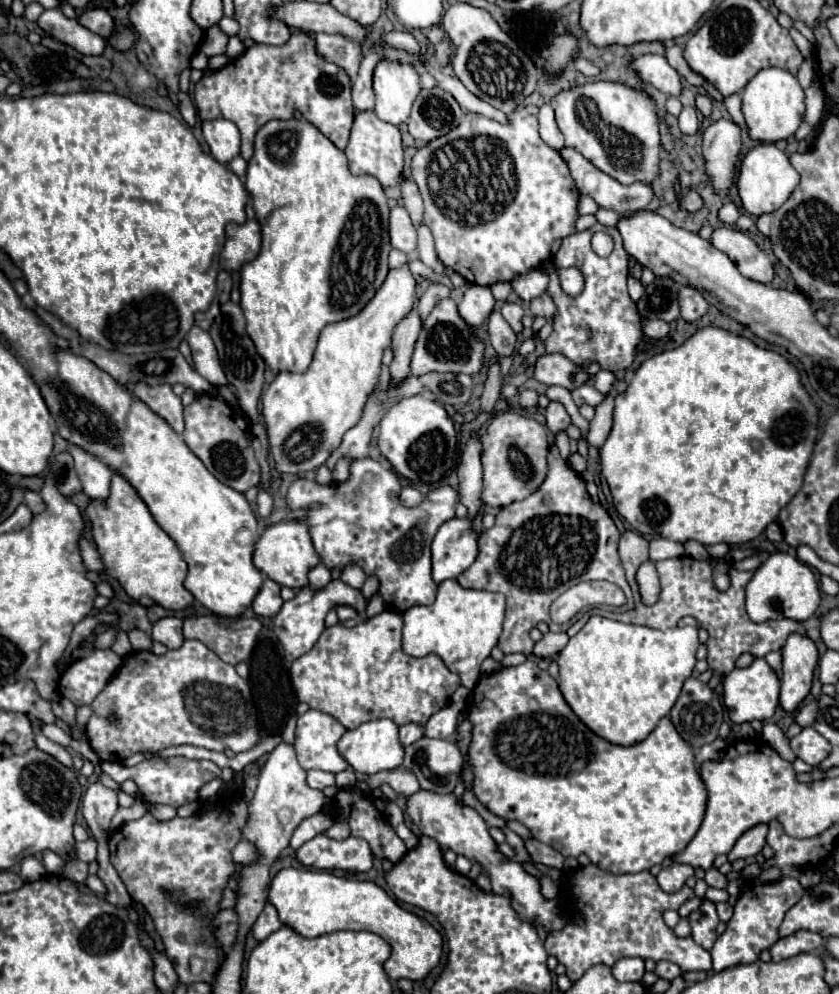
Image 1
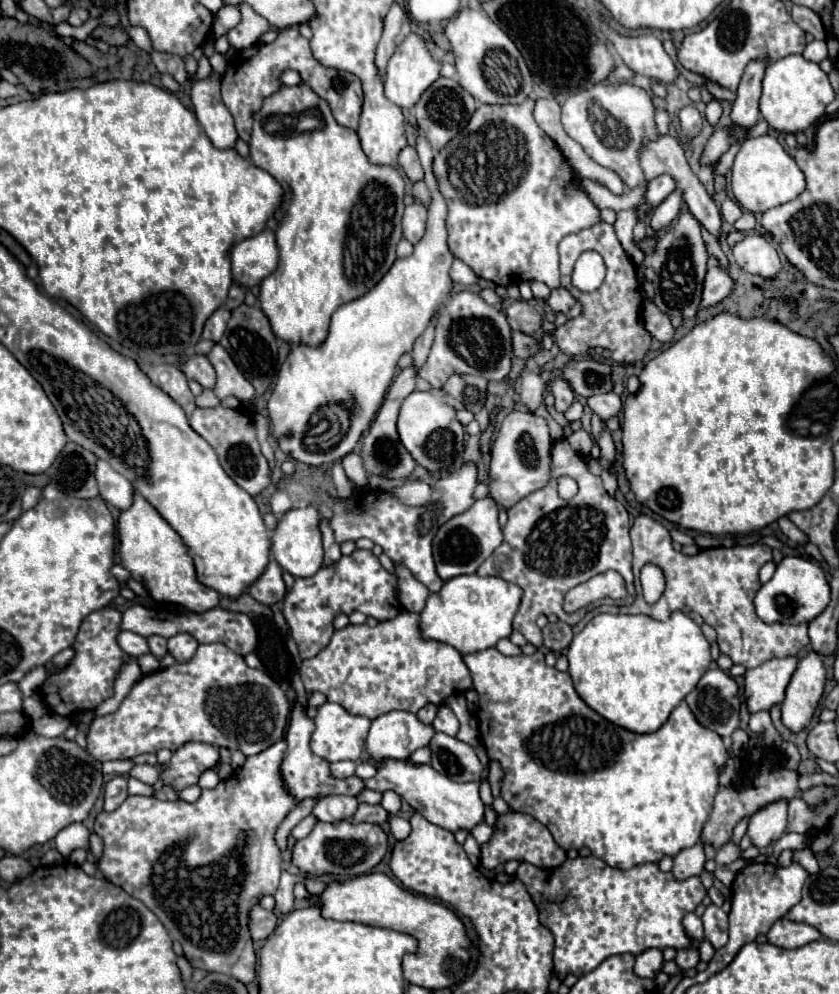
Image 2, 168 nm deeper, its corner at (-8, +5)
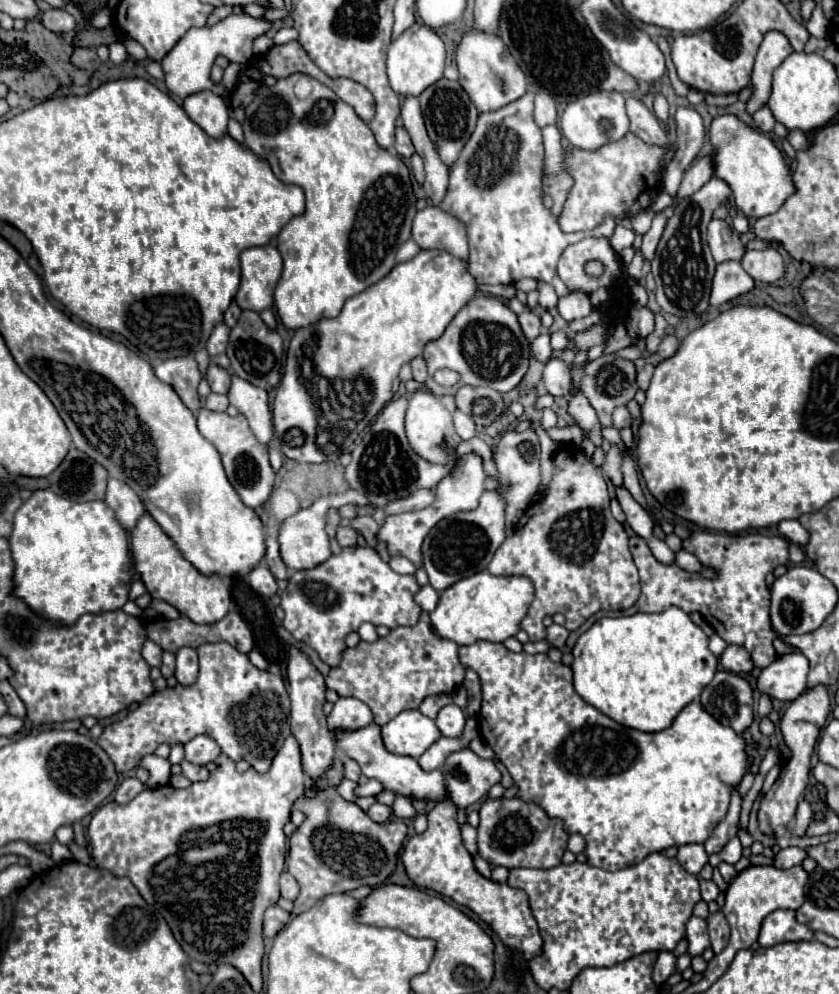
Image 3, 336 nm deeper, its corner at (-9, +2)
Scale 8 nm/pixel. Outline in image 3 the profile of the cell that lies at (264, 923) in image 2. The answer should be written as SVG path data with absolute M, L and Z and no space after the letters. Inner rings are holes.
M278 905L270 907L264 913L264 937L274 937L288 923L288 917L290 917L290 913L280 909Z

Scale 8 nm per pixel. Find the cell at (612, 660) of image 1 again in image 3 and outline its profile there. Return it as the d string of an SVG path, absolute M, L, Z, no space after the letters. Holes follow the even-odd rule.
M670 607L662 613L604 617L580 635L572 649L572 655L574 687L578 695L616 723L646 733L656 733L670 727L680 709L694 701L712 681L718 667L718 659L708 649L706 633L678 607Z

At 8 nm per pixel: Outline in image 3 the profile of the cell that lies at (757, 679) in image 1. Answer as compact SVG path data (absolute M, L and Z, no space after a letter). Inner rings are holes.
M800 651L780 655L772 665L762 669L756 687L760 693L778 701L794 701L806 687L808 663Z

